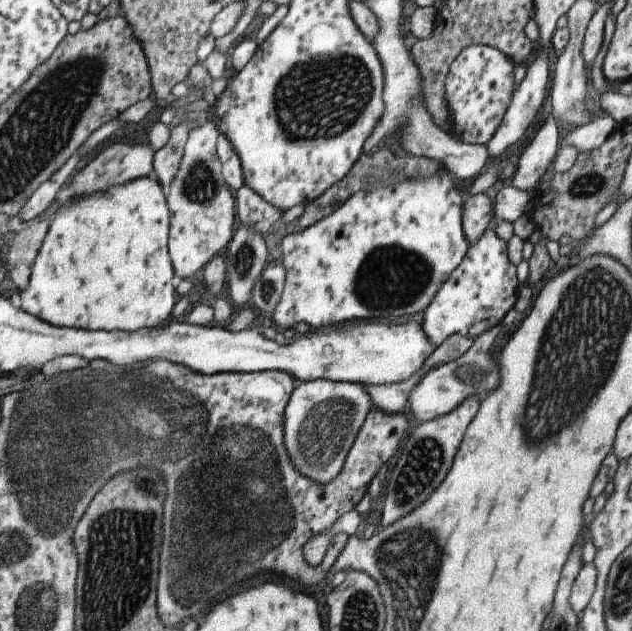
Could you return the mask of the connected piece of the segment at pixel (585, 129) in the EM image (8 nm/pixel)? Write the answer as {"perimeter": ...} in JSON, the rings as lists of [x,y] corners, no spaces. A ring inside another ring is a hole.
{"perimeter":[[[602,115],[590,122],[578,123],[564,137],[559,137],[559,147],[572,145],[578,152],[590,151],[612,133],[615,122],[609,115]]]}

